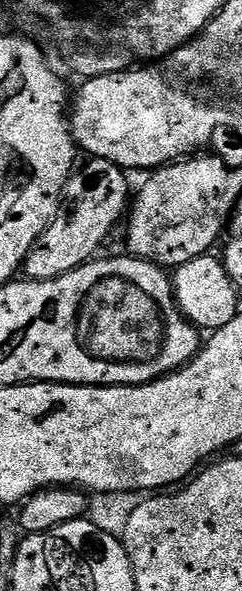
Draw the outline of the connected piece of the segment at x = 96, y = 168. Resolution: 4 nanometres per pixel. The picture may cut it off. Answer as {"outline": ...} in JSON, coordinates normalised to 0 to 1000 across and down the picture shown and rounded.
{"outline":[[[364,267],[355,274],[360,277],[347,283],[339,277],[298,294],[293,305],[277,308],[277,321],[269,325],[273,347],[248,349],[244,362],[194,382],[178,399],[145,409],[145,420],[116,428],[112,438],[95,443],[87,459],[112,472],[219,475],[236,469],[252,469],[269,462],[285,462],[302,455],[376,443],[380,438],[421,426],[409,423],[421,421],[426,409],[455,401],[459,389],[488,381],[492,369],[504,367],[508,371],[529,362],[533,345],[550,337],[541,310],[525,305],[529,291],[512,284],[488,283],[467,272]]]}

